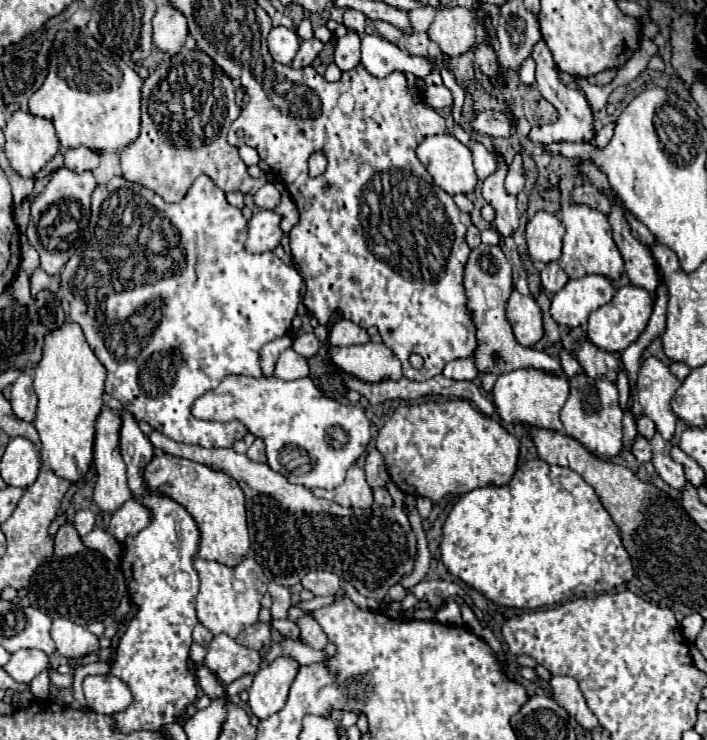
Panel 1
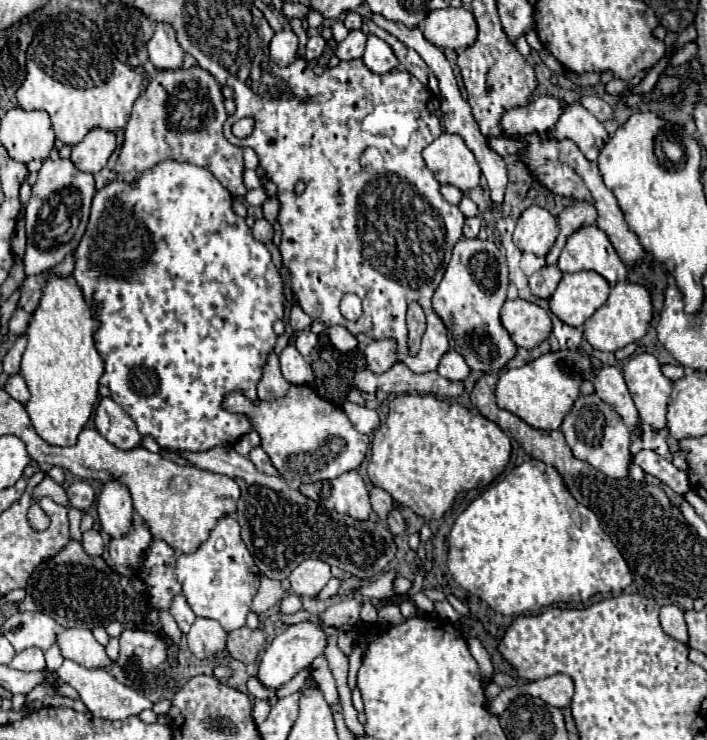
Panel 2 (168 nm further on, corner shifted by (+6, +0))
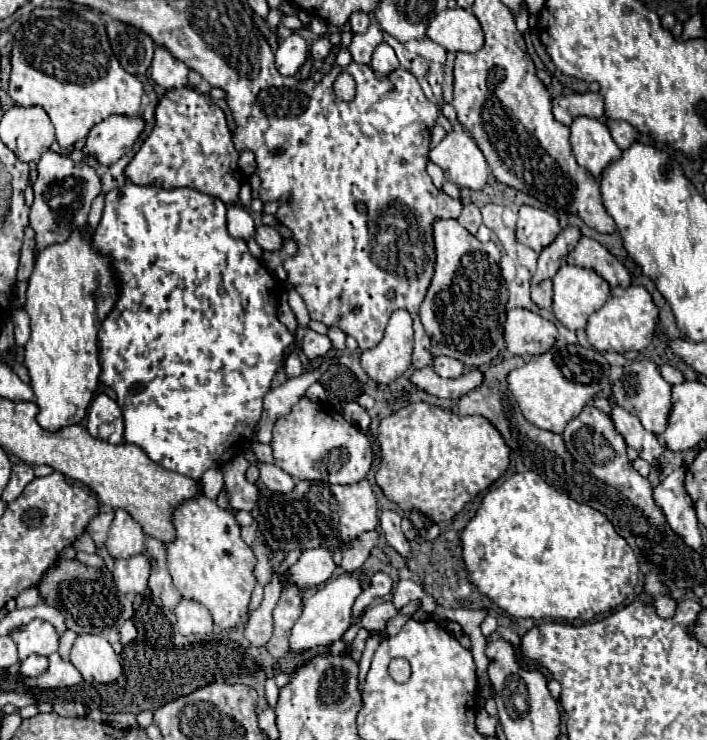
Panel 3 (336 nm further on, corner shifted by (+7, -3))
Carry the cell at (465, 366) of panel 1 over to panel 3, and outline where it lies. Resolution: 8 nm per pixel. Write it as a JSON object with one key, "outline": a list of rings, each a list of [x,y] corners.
{"outline":[[[437,356],[435,358],[435,364],[433,364],[433,370],[441,376],[441,378],[459,378],[465,370],[465,366],[455,360],[455,358],[449,358],[449,356]]]}

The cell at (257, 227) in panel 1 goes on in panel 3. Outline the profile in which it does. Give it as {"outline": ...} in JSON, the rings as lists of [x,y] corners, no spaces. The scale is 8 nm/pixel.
{"outline":[[[259,226],[255,230],[255,240],[263,250],[279,250],[281,248],[281,236],[271,226]]]}

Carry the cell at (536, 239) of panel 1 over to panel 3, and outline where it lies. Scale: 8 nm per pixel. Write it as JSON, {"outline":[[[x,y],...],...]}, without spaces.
{"outline":[[[521,206],[519,208],[519,220],[517,220],[517,240],[535,252],[541,252],[547,248],[555,236],[559,234],[559,222],[553,214],[533,208],[533,206]]]}

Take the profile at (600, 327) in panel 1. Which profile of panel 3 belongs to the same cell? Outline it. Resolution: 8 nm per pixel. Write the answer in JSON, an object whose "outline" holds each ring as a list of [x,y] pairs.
{"outline":[[[631,284],[629,288],[611,288],[611,294],[601,310],[589,316],[587,338],[589,344],[599,352],[627,352],[627,350],[645,350],[653,338],[657,324],[657,306],[651,300],[651,294],[643,286]]]}

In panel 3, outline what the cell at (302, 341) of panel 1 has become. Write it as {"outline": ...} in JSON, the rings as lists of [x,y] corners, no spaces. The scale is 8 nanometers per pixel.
{"outline":[[[307,330],[307,334],[301,340],[301,350],[307,358],[315,356],[325,356],[331,350],[331,340],[323,334],[317,334],[313,330]]]}

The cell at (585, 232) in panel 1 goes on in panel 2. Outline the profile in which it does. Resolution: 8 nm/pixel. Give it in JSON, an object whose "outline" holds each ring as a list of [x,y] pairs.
{"outline":[[[596,225],[582,227],[568,239],[558,259],[558,267],[564,273],[574,273],[584,269],[596,271],[610,285],[626,281],[628,277],[626,265],[614,251],[606,233],[600,231]]]}

